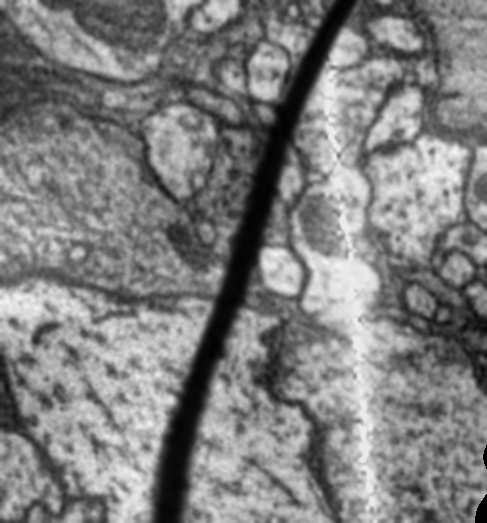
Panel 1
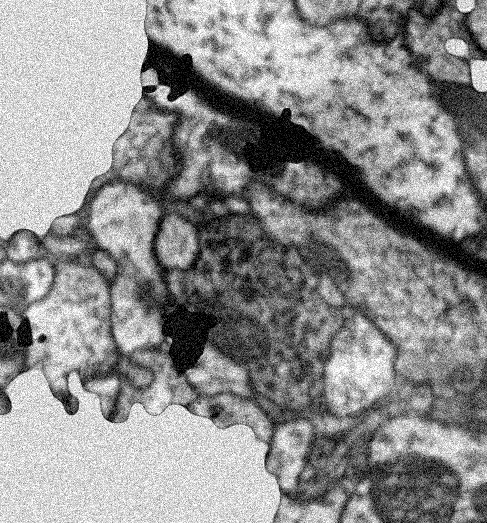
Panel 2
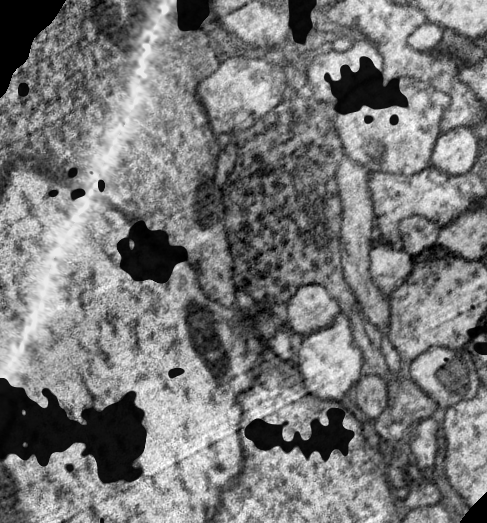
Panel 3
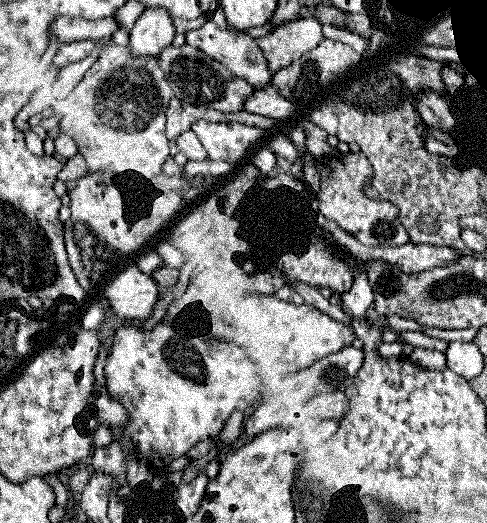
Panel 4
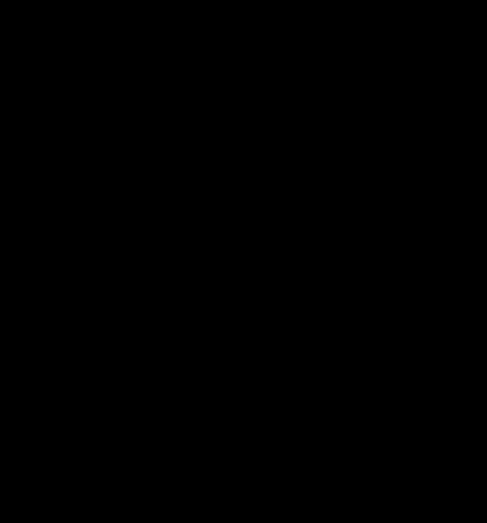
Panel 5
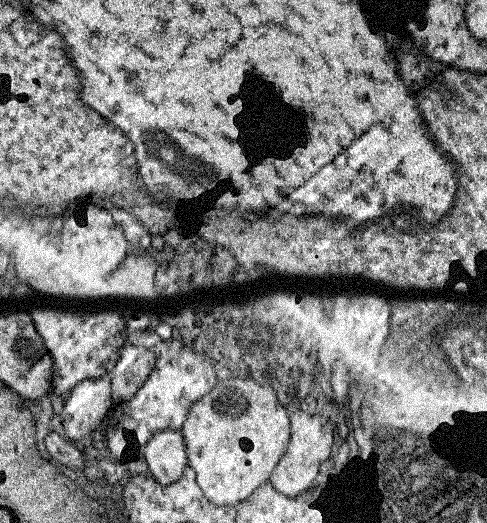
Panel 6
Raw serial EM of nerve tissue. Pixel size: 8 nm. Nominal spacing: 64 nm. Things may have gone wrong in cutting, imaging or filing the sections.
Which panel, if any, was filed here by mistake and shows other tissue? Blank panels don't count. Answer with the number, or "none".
4

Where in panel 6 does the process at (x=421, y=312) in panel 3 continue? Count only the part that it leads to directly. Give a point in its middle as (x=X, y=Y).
(x=84, y=325)

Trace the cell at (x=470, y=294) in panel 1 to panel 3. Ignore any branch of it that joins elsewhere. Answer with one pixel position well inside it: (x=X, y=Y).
(x=423, y=446)

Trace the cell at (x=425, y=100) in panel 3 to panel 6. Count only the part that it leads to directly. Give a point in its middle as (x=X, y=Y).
(x=233, y=442)

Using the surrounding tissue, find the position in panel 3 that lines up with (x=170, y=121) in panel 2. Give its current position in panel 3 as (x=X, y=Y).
(x=238, y=397)

